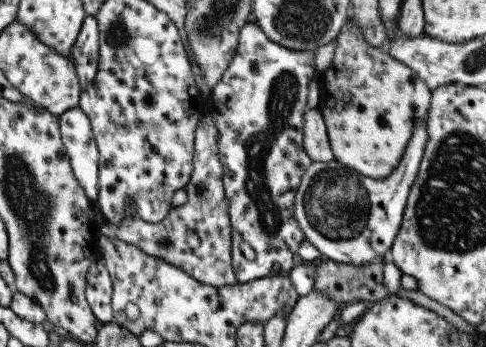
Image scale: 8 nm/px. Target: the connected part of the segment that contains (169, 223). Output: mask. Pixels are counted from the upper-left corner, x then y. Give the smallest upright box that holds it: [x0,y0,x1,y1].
[99,113,236,286]

